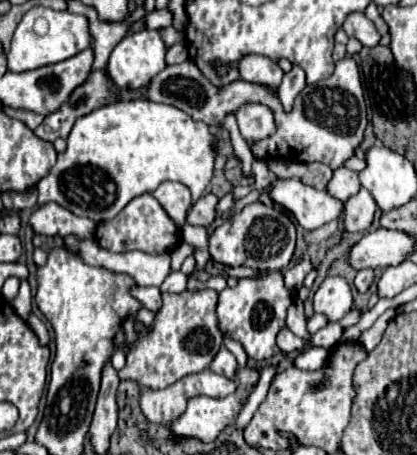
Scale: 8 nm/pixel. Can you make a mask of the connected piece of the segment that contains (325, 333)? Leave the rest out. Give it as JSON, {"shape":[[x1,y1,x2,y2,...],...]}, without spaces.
{"shape":[[352,311,350,315,346,315,342,321,336,321,336,323,328,323,326,327,322,327,318,333,314,333,312,335,312,343,305,344,305,350,312,347,324,347,324,349,332,349,332,345,340,339,340,335,342,335,342,331,348,327,348,325,352,325,352,323,356,323,358,321,358,317,360,317,360,313,356,313,356,311]]}

